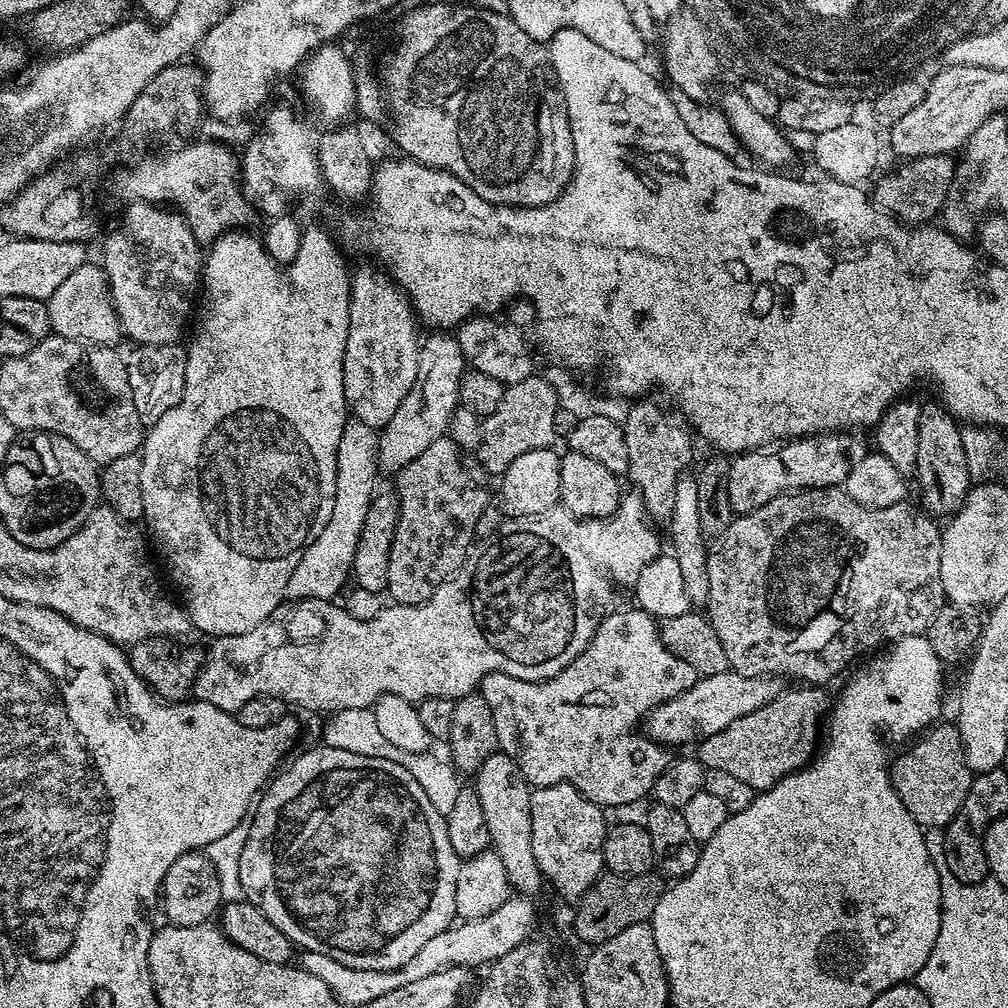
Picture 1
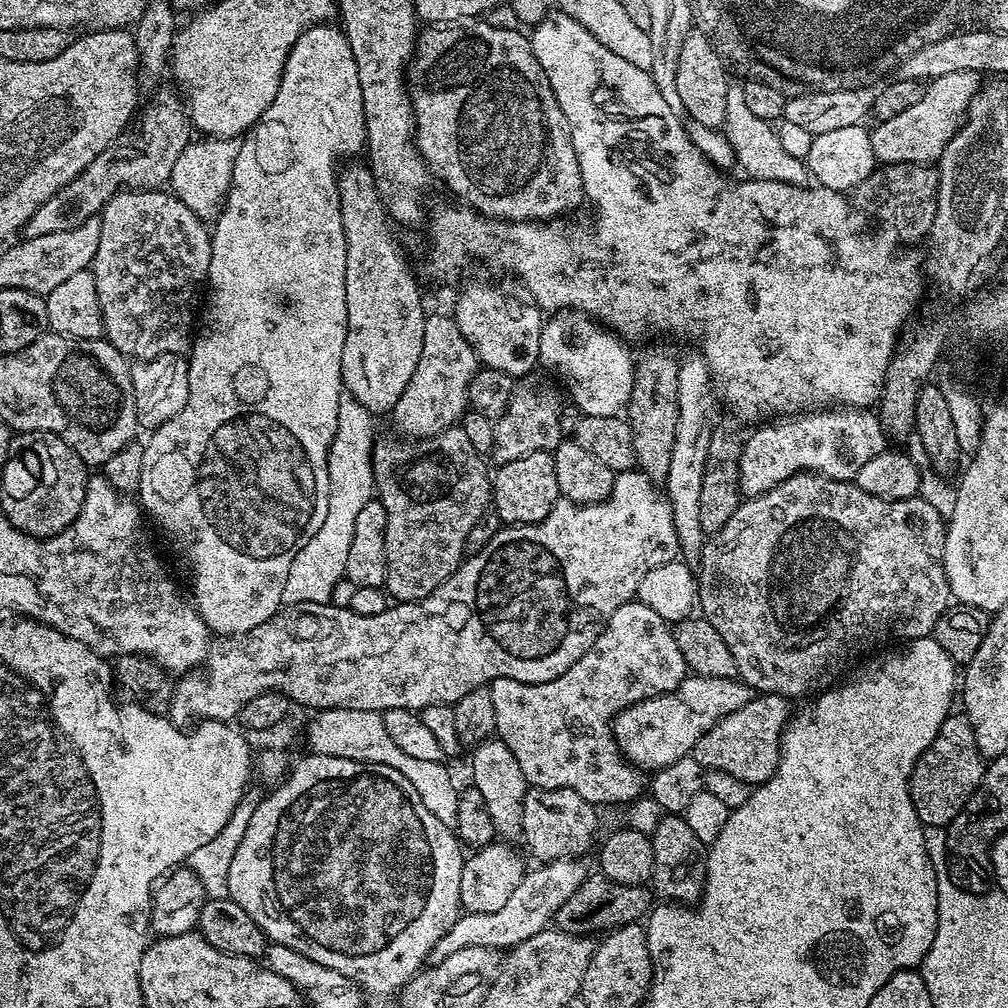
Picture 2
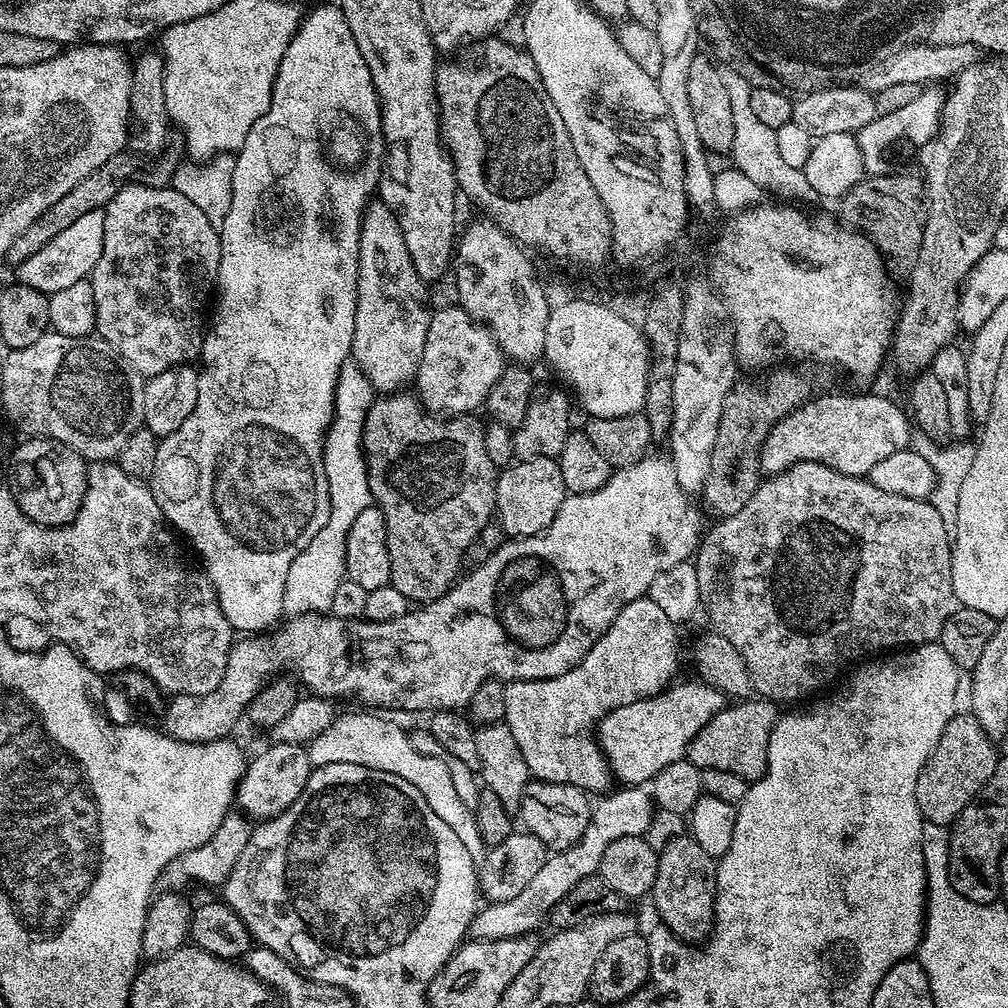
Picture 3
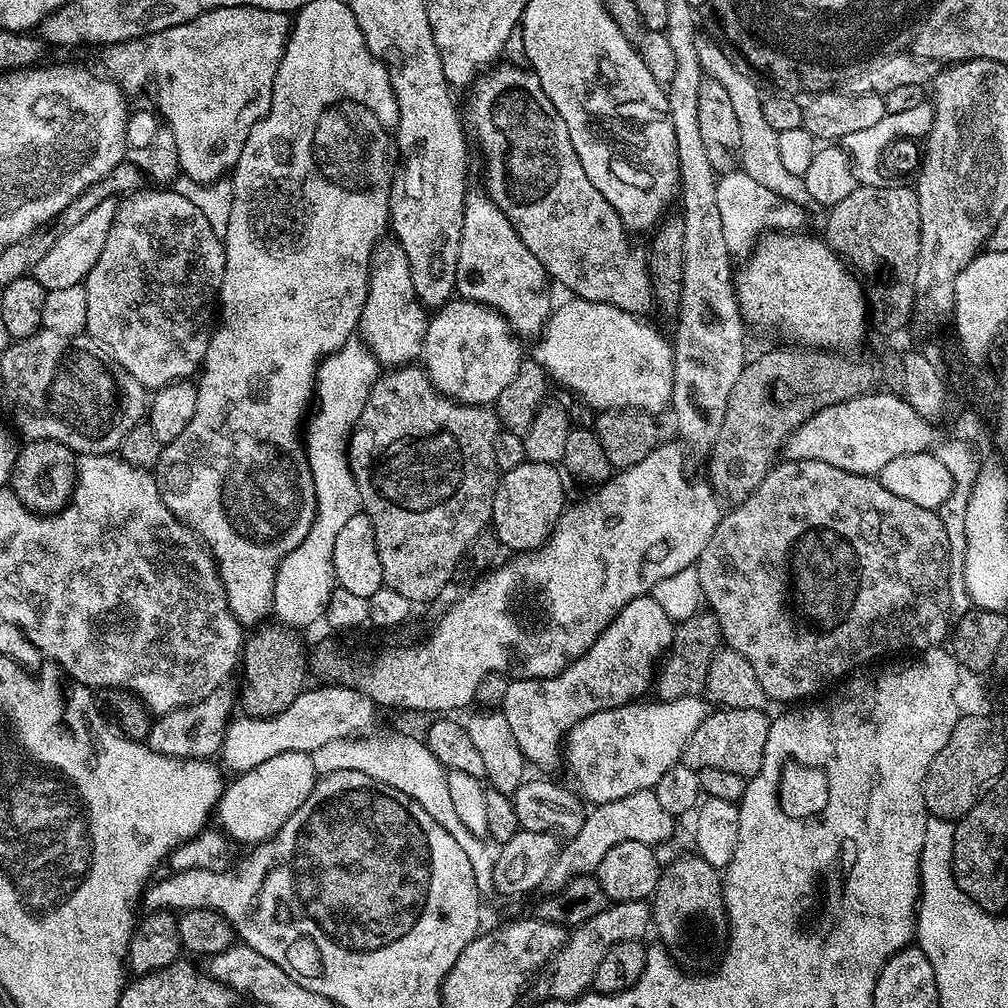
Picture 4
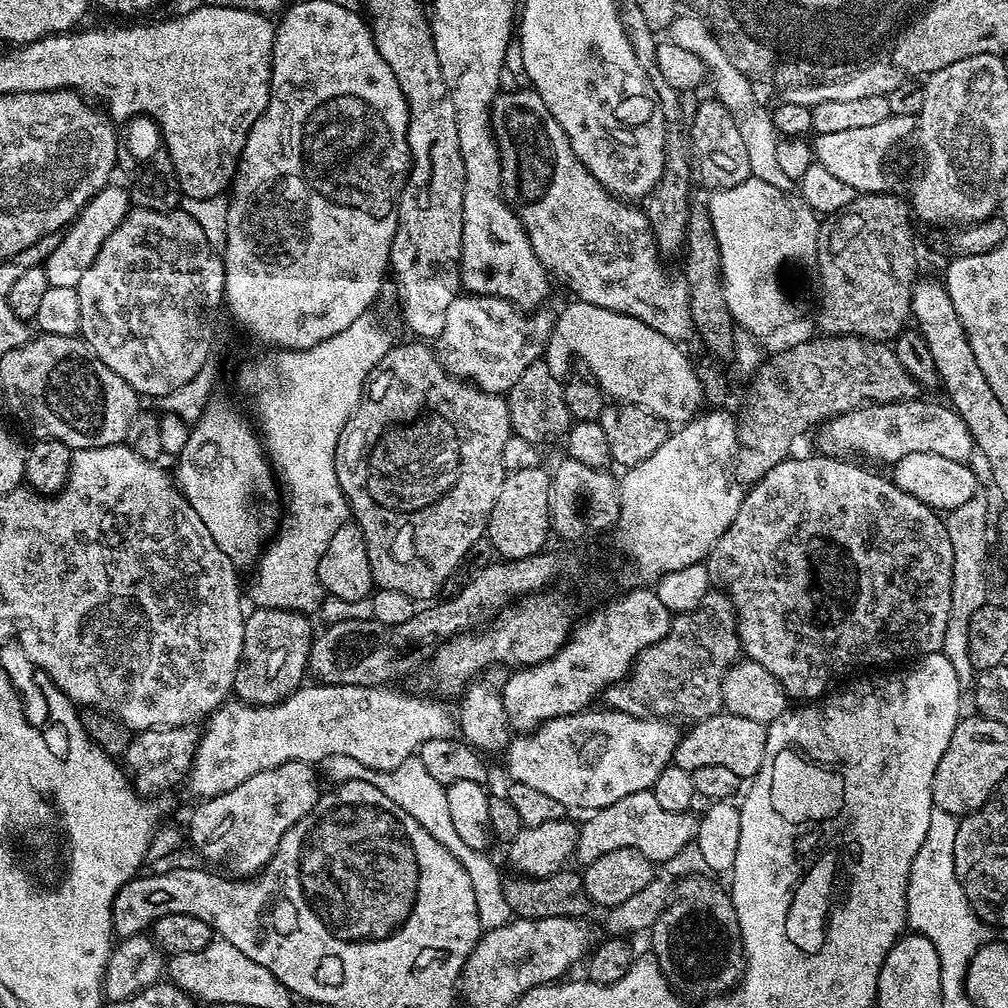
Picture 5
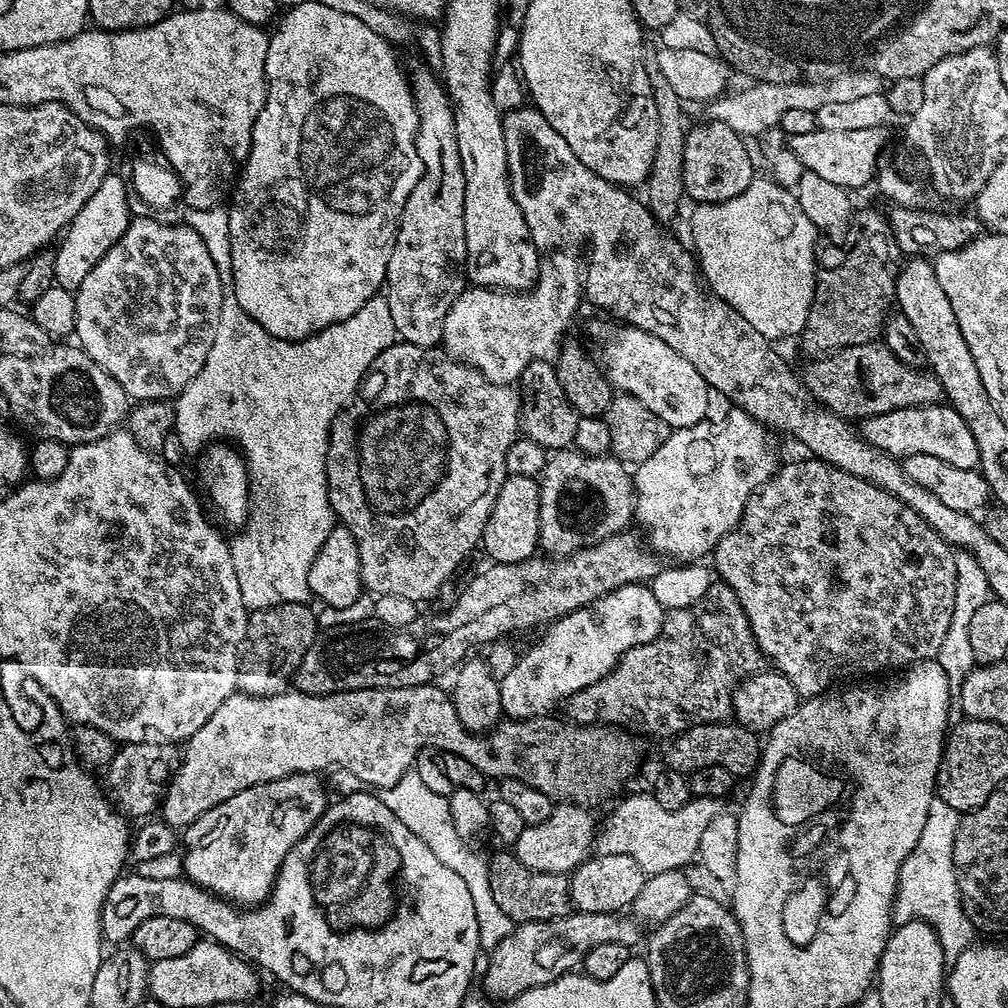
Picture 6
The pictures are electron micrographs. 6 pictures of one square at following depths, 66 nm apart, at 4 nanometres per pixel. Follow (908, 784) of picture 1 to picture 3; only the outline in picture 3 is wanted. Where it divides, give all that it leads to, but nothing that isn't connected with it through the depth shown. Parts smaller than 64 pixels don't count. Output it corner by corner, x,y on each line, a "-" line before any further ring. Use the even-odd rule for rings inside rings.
958,714
942,730
942,738
938,738
938,746
930,754
926,766
922,766
922,774
918,774
916,783
916,801
920,815
929,824
951,826
966,810
966,806
982,790
982,786
994,774
998,751
993,737
982,730
978,718
971,714

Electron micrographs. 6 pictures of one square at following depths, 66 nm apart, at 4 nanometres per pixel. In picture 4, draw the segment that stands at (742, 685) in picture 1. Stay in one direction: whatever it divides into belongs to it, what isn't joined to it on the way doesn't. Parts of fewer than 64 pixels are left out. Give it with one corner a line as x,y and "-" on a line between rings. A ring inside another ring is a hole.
700,694
673,700
652,698
649,704
642,703
619,704
617,708
590,714
564,737
562,764
572,775
571,787
589,805
614,802
626,798
626,794
655,789
658,778
670,766
681,763
680,755
690,734
702,726
710,711
709,701

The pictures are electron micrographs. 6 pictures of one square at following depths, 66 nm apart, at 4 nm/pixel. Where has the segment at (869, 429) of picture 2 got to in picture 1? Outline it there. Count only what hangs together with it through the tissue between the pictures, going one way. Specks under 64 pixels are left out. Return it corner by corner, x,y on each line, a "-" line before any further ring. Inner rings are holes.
845,430
843,432
825,432
814,436
805,436
795,440
786,440
777,443
775,446
769,447
767,450
757,450
754,452
741,452
733,455
728,461
728,478
726,480
726,494
730,498
730,506
736,516
745,516
750,514
750,510
758,510
758,506
766,506
766,502
770,502
770,498
778,498
787,492
801,492
803,488
834,488
843,485
846,474
850,474
850,470
854,470
854,466
858,466
858,462
862,462
862,458
868,455
870,451
870,444
863,440
863,435
857,434
852,430

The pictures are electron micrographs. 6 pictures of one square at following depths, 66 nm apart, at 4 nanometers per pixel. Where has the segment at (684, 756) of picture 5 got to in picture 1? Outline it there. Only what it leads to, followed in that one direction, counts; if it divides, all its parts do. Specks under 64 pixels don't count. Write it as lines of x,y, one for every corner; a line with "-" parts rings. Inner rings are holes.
796,688
793,692
785,690
778,698
774,698
774,702
766,702
762,710
754,710
754,714
745,714
743,718
730,722
726,730
718,730
718,734
710,734
710,738
699,741
698,759
704,763
705,769
726,770
751,788
757,790
773,788
782,778
805,767
813,759
818,748
816,735
819,734
820,728
822,732
822,721
829,712
830,696
828,700
827,694
822,689

